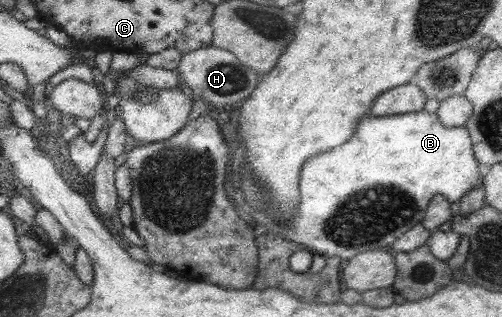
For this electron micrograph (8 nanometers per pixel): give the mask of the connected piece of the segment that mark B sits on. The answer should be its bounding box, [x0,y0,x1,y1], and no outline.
[281,109,484,260]

